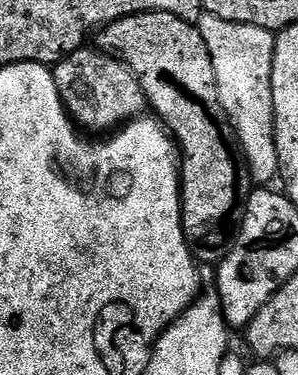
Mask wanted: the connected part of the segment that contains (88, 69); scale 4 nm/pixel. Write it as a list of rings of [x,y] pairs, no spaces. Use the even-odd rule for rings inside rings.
[[[81,48],[56,63],[52,70],[58,92],[72,121],[84,132],[112,132],[133,122],[149,109],[148,97],[138,75],[117,58],[95,48]]]

